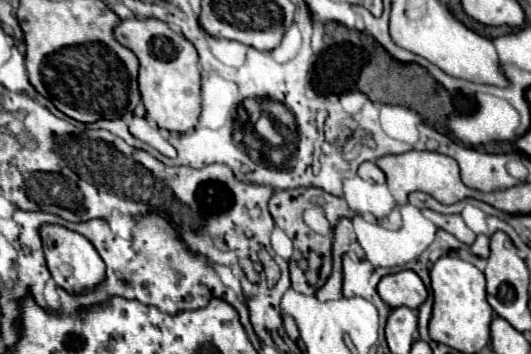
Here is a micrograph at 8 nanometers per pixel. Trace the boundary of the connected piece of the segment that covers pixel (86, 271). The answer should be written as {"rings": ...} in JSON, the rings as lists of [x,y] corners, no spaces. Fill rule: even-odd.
{"rings":[[[43,224],[39,234],[43,240],[47,266],[55,284],[59,284],[61,288],[67,288],[69,292],[83,292],[85,288],[91,288],[91,284],[99,284],[99,280],[103,280],[105,264],[97,254],[97,250],[93,248],[93,244],[83,234],[69,230],[61,224]]]}

